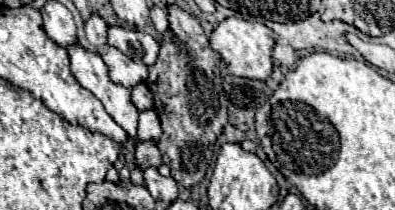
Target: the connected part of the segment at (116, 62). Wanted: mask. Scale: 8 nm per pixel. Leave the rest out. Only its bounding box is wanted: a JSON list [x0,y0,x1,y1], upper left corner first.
[101,48,147,88]

